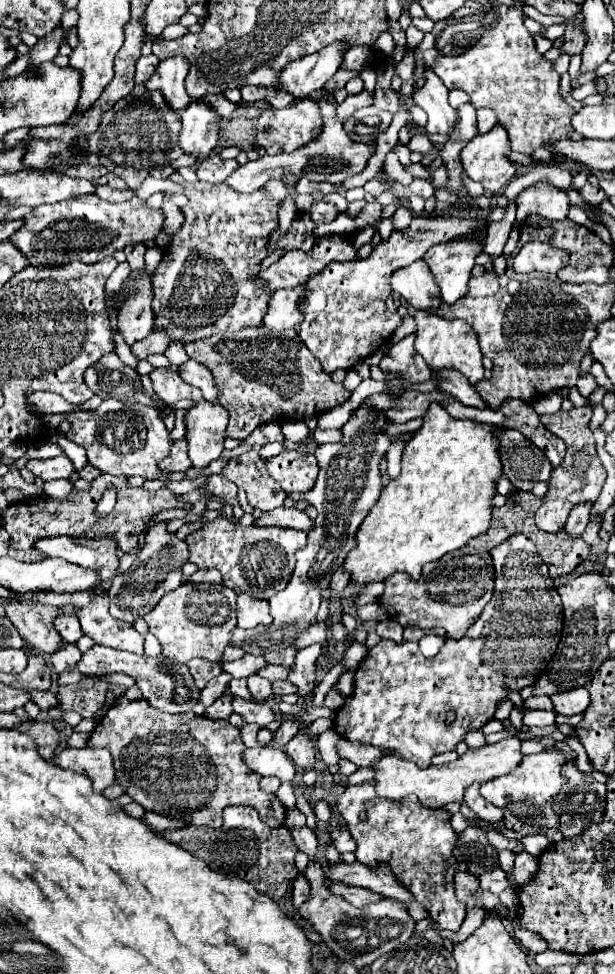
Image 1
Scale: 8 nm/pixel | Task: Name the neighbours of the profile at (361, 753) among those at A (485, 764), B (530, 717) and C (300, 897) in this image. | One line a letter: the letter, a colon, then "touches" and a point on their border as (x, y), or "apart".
A: touches (379, 759)
B: apart
C: apart

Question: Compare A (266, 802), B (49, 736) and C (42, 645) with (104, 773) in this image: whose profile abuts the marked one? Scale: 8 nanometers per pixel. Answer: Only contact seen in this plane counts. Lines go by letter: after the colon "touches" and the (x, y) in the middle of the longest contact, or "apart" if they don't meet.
A: touches (111, 757)
B: touches (56, 753)
C: apart

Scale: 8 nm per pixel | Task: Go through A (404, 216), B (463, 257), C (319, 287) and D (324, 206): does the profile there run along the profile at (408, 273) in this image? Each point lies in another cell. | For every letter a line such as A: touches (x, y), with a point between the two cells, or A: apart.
A: apart
B: touches (433, 279)
C: touches (401, 268)
D: apart

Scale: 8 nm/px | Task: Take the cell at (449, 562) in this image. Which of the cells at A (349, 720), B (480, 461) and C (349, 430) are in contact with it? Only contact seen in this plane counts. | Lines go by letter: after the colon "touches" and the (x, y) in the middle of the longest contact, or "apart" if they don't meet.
A: touches (474, 621)
B: touches (423, 566)
C: apart

